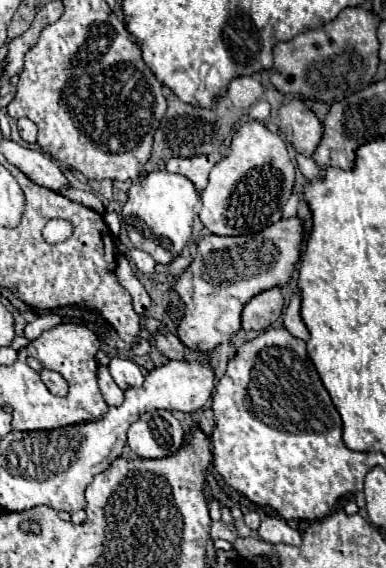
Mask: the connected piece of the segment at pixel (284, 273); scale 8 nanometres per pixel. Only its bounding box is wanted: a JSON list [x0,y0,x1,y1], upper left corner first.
[171,216,301,354]

